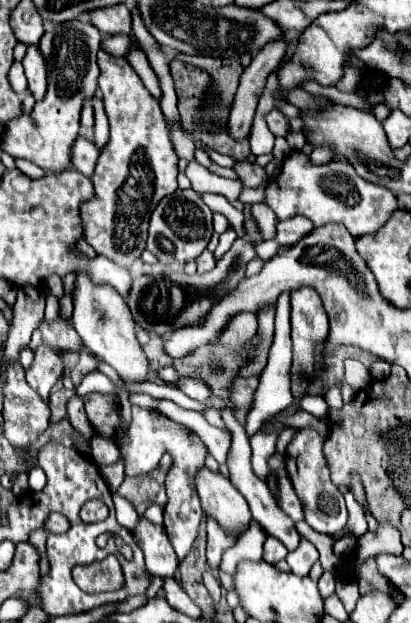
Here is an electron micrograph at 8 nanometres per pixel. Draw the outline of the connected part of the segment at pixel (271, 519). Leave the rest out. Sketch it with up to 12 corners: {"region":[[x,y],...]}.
{"region":[[232,411],[221,415],[233,434],[227,467],[253,519],[289,551],[301,541],[295,523],[253,475],[251,447]]}

